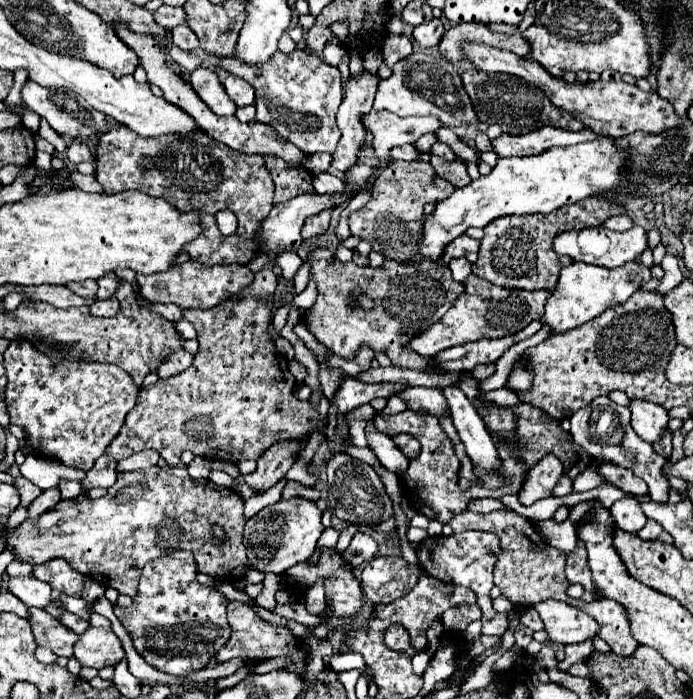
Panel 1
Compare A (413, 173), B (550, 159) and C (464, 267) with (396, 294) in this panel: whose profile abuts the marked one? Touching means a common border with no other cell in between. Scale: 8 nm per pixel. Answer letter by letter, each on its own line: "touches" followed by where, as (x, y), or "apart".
A: touches (400, 262)
B: touches (425, 259)
C: touches (452, 275)

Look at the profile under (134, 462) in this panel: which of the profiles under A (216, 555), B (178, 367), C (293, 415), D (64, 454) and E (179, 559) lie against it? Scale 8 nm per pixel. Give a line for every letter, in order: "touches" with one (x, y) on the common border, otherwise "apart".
A: touches (137, 470)
B: apart
C: touches (141, 450)
D: apart
E: apart

